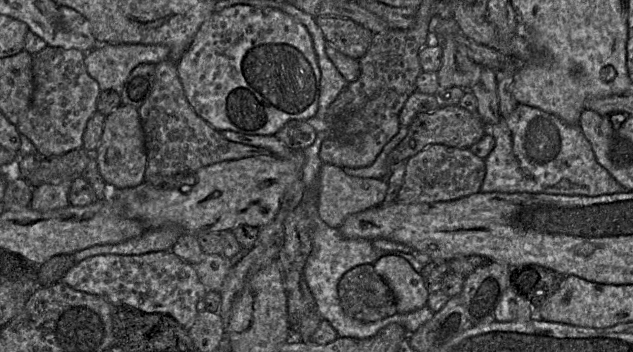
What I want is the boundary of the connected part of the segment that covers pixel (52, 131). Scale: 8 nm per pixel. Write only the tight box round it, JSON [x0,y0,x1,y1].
[16,46,101,158]

